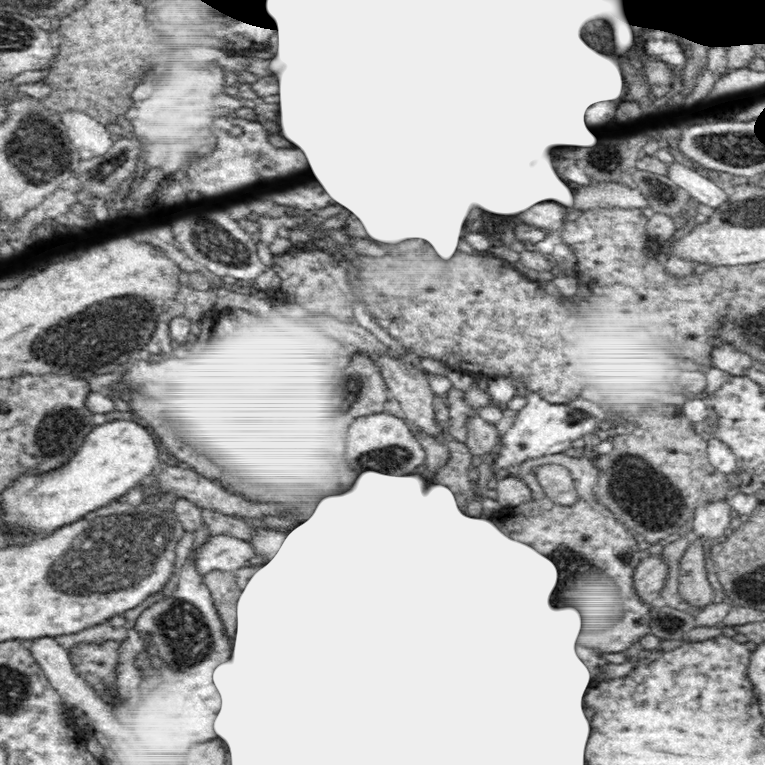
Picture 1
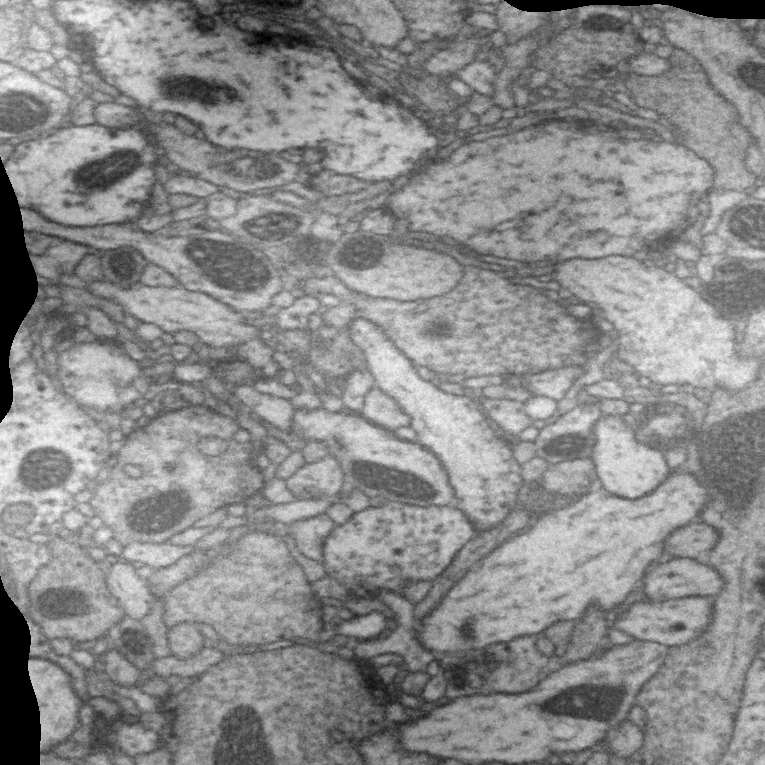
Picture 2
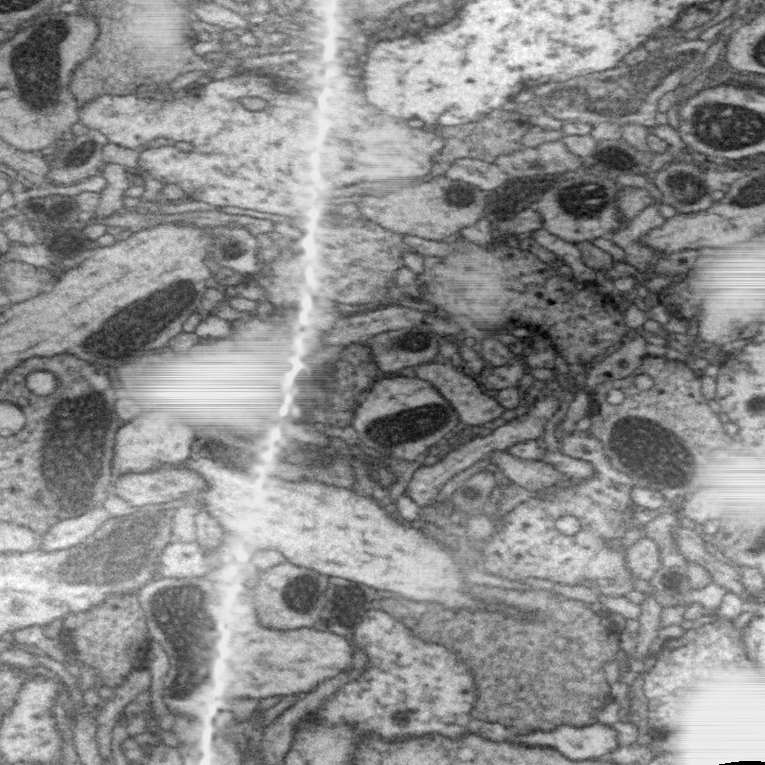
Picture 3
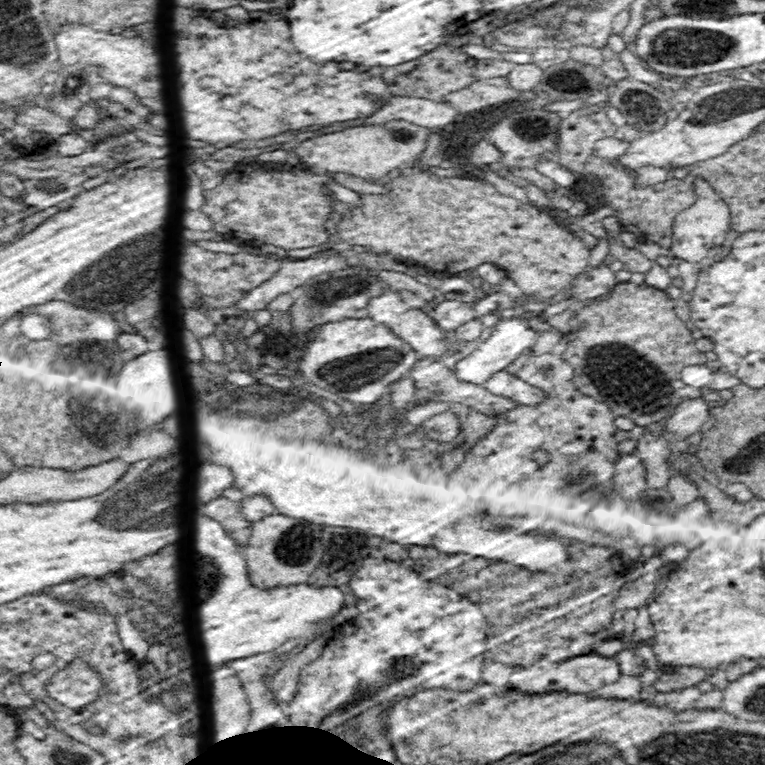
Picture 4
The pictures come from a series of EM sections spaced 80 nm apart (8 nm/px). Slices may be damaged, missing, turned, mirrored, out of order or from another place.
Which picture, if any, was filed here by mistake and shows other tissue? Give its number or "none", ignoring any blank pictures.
none

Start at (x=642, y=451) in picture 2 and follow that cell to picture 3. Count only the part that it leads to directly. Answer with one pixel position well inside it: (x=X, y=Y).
(x=157, y=438)

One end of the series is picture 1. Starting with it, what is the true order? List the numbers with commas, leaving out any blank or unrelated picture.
1, 4, 3, 2

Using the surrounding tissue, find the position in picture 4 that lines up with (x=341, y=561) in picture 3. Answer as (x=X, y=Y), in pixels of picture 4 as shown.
(x=334, y=510)

